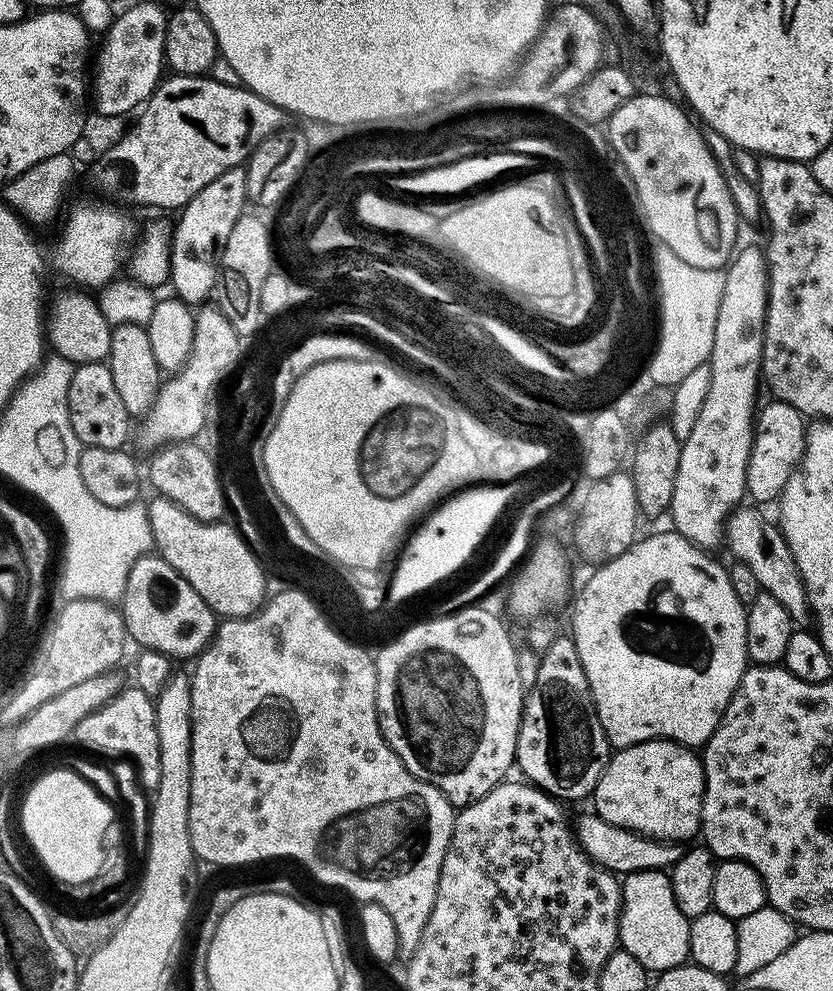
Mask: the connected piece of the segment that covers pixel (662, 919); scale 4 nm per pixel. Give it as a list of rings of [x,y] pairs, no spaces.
[[[642,870],[623,877],[618,944],[623,951],[634,954],[634,958],[638,958],[638,962],[652,974],[677,968],[689,959],[690,921],[682,910],[678,910],[678,902],[674,902],[674,890],[667,871]]]

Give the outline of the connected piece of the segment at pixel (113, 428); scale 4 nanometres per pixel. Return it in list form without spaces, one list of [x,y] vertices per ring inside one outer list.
[[[107,363],[78,364],[73,367],[68,409],[70,426],[83,447],[102,446],[102,450],[114,450],[127,445],[130,417],[114,386],[114,374],[110,374]]]

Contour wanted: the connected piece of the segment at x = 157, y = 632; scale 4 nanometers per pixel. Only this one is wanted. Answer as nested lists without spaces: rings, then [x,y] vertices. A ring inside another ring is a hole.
[[[158,554],[140,556],[134,566],[130,566],[126,590],[122,597],[123,604],[122,615],[127,635],[131,639],[133,636],[140,643],[141,649],[152,648],[164,656],[171,656],[176,662],[188,659],[191,661],[199,656],[216,632],[216,613],[210,610],[210,606],[206,606],[206,602],[202,602],[202,598],[198,598],[198,590],[194,590],[194,586],[190,586],[190,582],[186,582],[186,578],[182,578],[182,574],[178,574],[178,570],[174,570],[174,566],[167,564]]]

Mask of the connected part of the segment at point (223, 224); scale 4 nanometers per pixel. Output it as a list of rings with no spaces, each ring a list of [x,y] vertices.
[[[243,167],[226,170],[226,174],[202,186],[202,190],[179,209],[176,229],[170,232],[168,279],[176,299],[189,306],[203,305],[212,287],[217,287],[220,252],[240,216],[246,212],[244,179]]]

